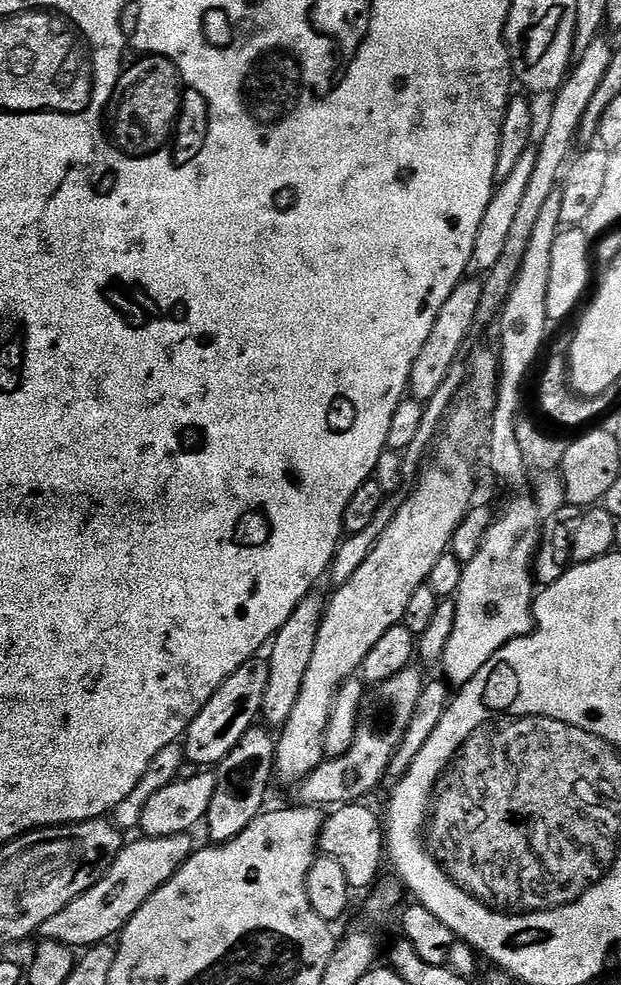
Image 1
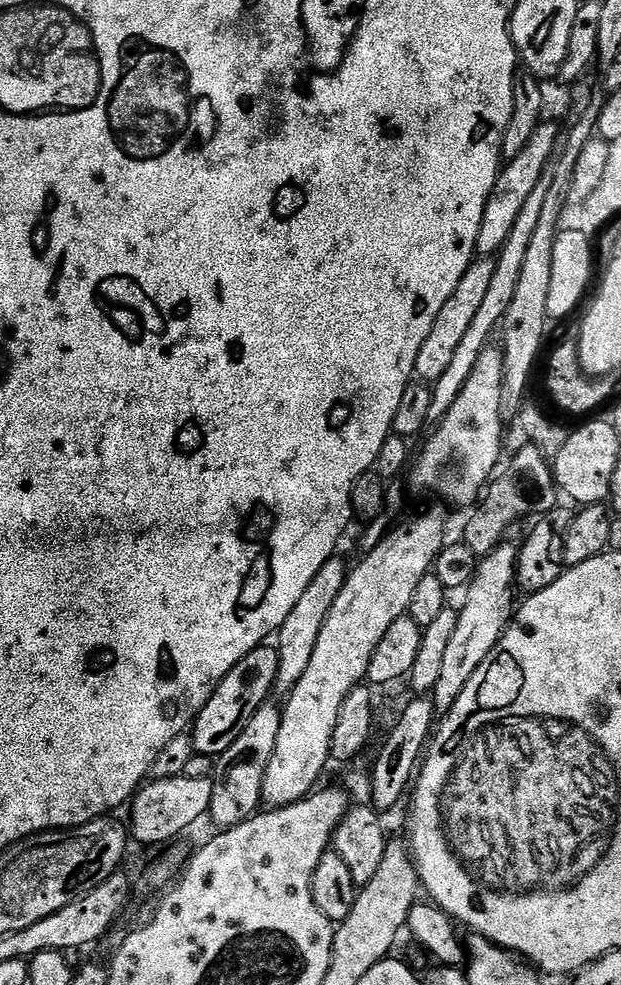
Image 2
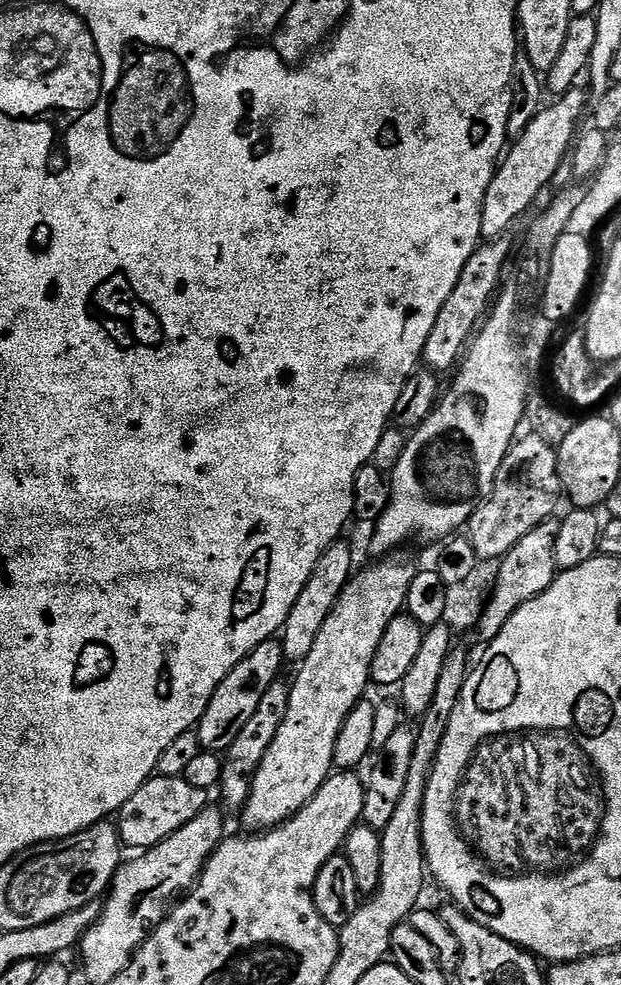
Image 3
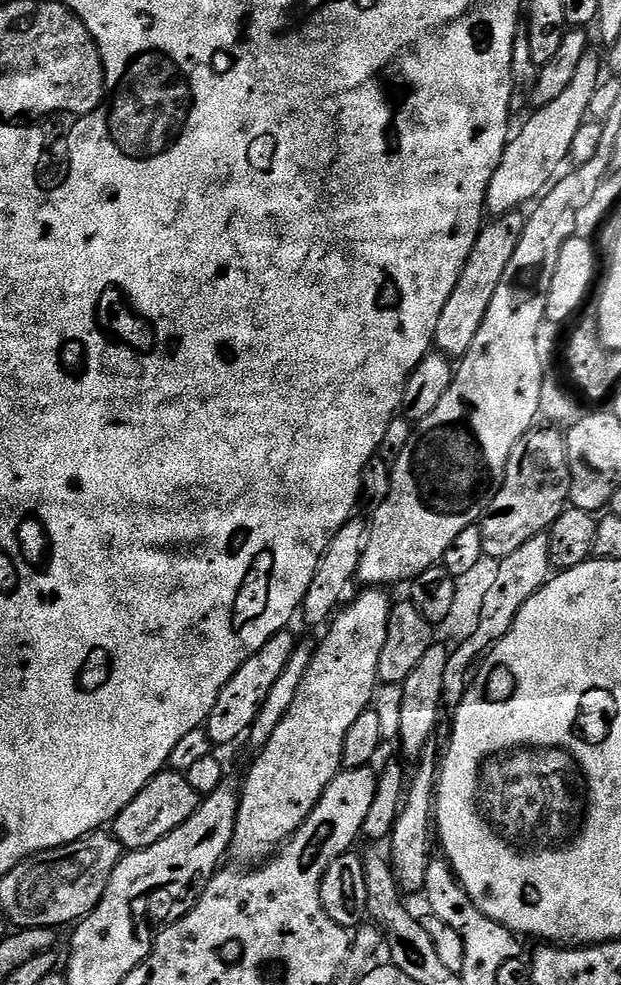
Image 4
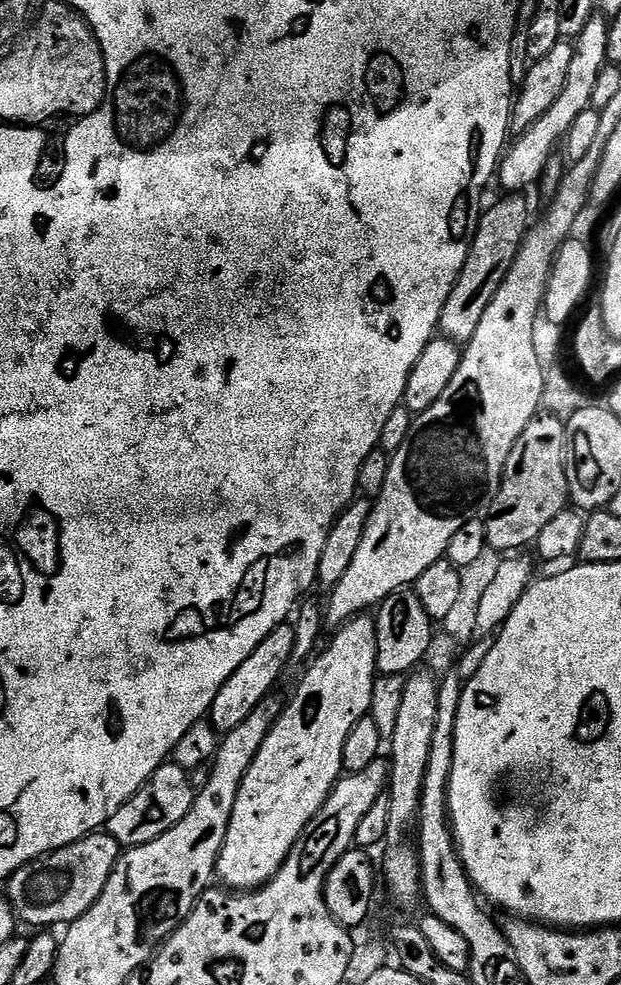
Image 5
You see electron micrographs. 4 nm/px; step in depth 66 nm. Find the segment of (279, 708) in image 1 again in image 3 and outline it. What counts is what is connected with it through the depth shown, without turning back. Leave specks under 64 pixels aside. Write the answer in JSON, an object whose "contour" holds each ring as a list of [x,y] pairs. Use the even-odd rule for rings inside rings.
{"contour":[[[345,542],[331,544],[318,558],[318,566],[314,566],[314,574],[310,574],[310,582],[302,586],[302,594],[298,594],[298,602],[294,602],[294,610],[286,618],[282,629],[285,661],[303,662],[306,654],[314,647],[318,638],[318,630],[322,630],[326,618],[330,618],[330,610],[334,610],[340,601],[342,590],[354,575],[352,568],[352,548]]]}

